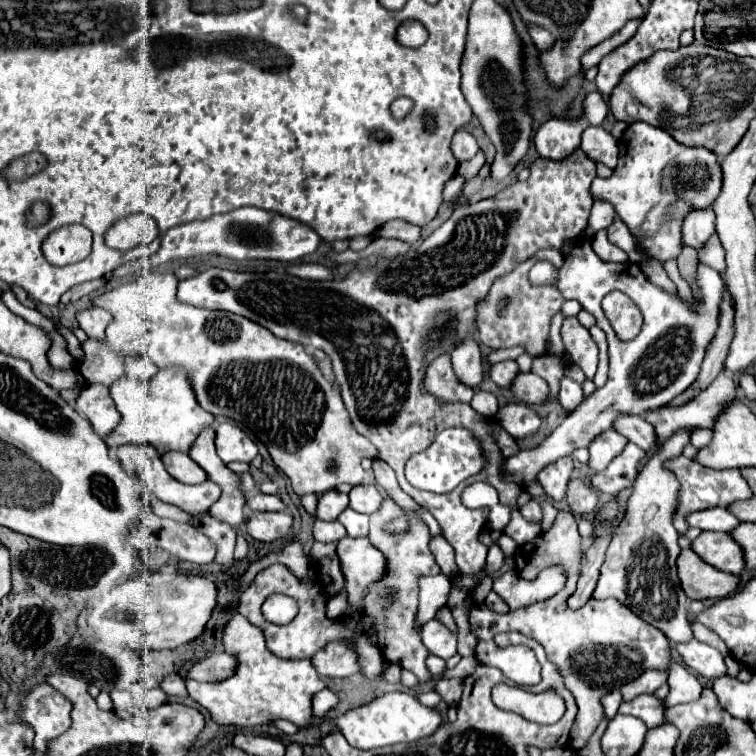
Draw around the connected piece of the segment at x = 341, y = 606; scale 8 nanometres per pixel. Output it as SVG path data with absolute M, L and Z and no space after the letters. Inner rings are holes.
M342 589L340 595L336 595L334 599L328 601L328 605L326 605L326 615L328 615L330 619L338 619L344 609L346 609L346 591Z

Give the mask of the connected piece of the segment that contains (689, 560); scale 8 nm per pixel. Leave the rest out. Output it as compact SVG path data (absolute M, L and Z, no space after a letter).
M684 549L678 557L678 577L690 599L724 599L740 585L740 575L718 571L704 563L692 549Z

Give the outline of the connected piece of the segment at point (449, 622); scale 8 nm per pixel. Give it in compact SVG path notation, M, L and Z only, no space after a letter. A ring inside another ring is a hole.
M448 606L443 607L436 613L435 617L457 635L457 626Z

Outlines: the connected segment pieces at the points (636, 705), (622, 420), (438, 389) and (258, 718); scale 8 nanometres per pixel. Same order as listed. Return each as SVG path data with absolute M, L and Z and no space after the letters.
M640 695L632 701L624 701L620 705L620 713L642 719L648 725L648 729L668 723L664 719L664 699L658 699L656 695Z
M638 415L618 417L614 423L614 429L620 431L624 437L628 437L644 451L652 451L656 447L656 431L652 431L652 425Z
M440 355L430 363L426 369L424 385L440 403L470 403L474 395L474 391L470 387L464 387L454 375L448 355Z
M236 613L226 625L224 651L238 657L238 671L232 677L214 683L186 681L190 697L210 711L214 723L252 727L286 719L302 727L310 721L312 697L326 687L316 673L312 659L280 659L272 655L264 645L262 631L240 613Z

